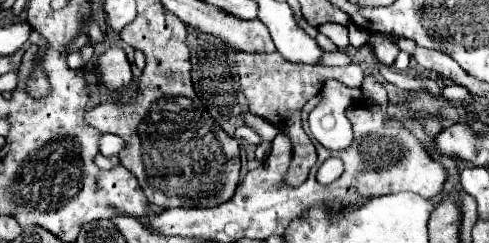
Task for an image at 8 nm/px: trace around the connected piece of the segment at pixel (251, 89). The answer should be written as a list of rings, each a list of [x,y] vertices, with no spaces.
[[[237,52],[234,56],[234,62],[240,68],[240,86],[244,96],[248,98],[250,110],[256,116],[262,116],[266,120],[270,120],[272,124],[276,124],[282,132],[286,132],[292,140],[294,146],[294,156],[290,162],[290,168],[286,172],[284,184],[288,186],[300,186],[310,168],[316,162],[316,148],[310,142],[310,138],[306,136],[302,122],[300,122],[300,110],[302,106],[314,98],[322,84],[328,78],[338,78],[338,80],[350,80],[350,88],[360,88],[364,72],[360,70],[358,64],[350,64],[346,68],[328,68],[328,66],[310,66],[310,64],[292,64],[288,60],[284,60],[278,52],[272,54],[246,54],[246,52]]]

